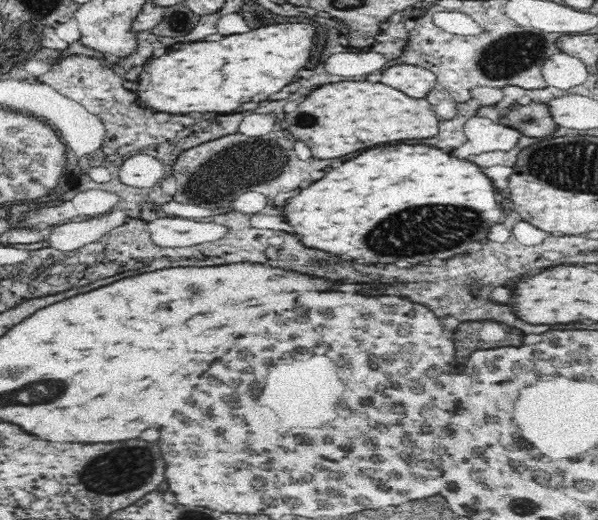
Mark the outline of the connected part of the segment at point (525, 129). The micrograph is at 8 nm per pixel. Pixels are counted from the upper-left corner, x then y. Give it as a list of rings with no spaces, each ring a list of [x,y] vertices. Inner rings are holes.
[[[531,102],[527,106],[515,103],[503,112],[503,122],[508,127],[515,128],[525,136],[549,136],[555,132],[557,124],[546,104]]]

